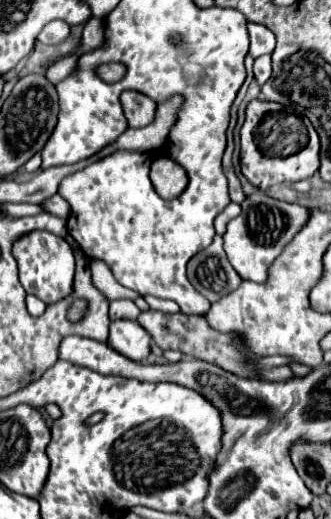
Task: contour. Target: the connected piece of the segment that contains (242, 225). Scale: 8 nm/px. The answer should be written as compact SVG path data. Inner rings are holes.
M254 193L244 199L242 213L228 223L224 233L224 251L236 273L254 283L266 283L268 269L272 261L282 253L282 249L294 239L294 235L306 225L310 209L298 203L286 203L268 197L266 193Z

